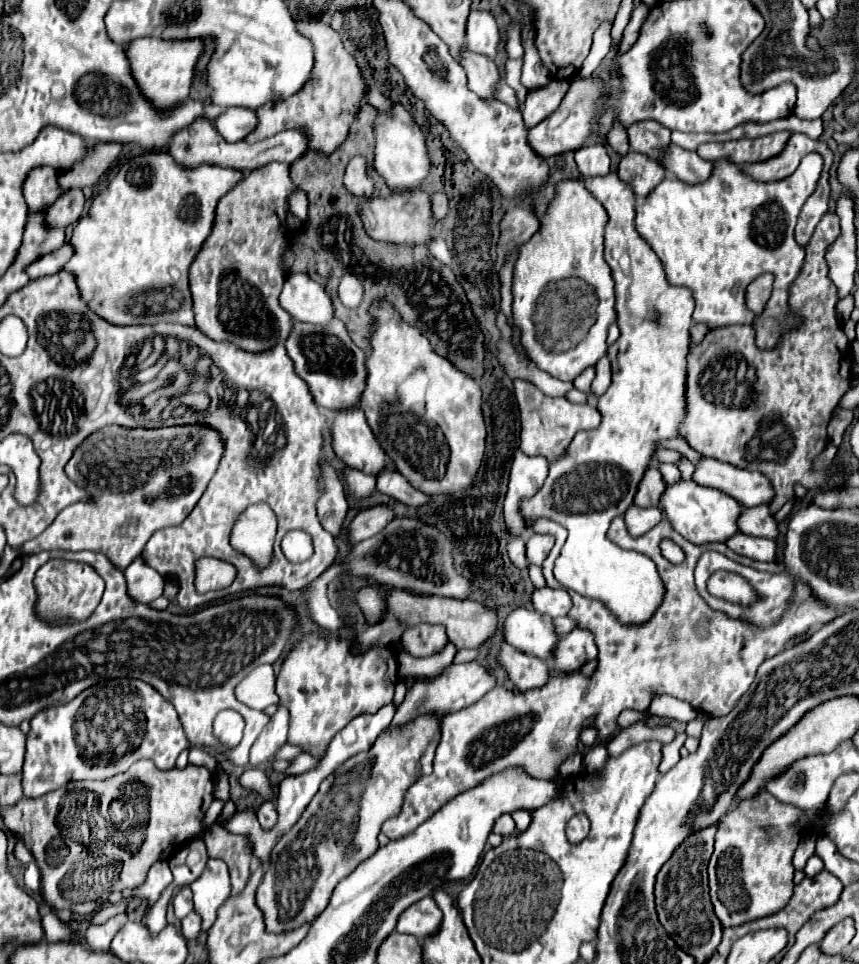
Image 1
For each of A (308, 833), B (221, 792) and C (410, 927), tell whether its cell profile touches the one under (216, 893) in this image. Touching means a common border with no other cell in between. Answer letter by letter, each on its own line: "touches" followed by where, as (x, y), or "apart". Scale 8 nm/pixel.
A: apart
B: apart
C: apart

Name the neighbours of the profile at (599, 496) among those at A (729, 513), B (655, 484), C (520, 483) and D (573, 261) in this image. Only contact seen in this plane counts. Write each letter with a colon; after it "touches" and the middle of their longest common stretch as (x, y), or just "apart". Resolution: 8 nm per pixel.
A: apart
B: touches (638, 484)
C: touches (530, 496)
D: touches (603, 244)

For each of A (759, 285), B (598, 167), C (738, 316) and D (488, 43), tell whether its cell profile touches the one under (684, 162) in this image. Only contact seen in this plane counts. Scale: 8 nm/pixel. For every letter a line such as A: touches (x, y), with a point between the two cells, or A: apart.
A: apart
B: apart
C: touches (691, 183)
D: apart

